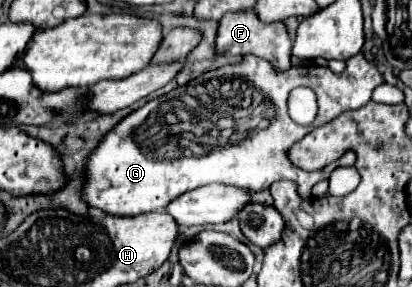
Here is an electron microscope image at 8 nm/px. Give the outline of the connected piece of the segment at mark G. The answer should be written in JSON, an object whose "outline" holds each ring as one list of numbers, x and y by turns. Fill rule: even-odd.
{"outline":[[362,53,356,57,350,57,346,61,346,71,342,75,334,75,328,67,318,65,302,65,302,67,290,67,282,73,270,65,270,61,246,55,240,63,224,65,216,71,208,71,200,75,198,79,160,95,152,101,148,101,138,111,130,113,126,119,122,119,96,147,96,151,88,157,86,163,86,187,82,191,84,201,110,215,138,215,138,213,150,213,150,211,164,211,170,201,180,197,182,193,194,191,202,185,210,183,222,183,222,185,234,185,240,189,250,191,264,191,274,181,288,179,298,185,298,195,302,199,312,197,312,187,318,181,324,181,330,177,330,173,336,167,342,165,354,165,356,154,354,151,347,151,343,156,326,165,320,171,304,171,292,165,286,157,286,151,292,143,296,143,300,137,304,137,318,125,324,125,332,117,358,109,370,101,372,91,382,83,380,71,364,59],[298,81,306,87,312,87,318,97,318,115,312,125,296,125,288,115,288,95,298,85]]}

